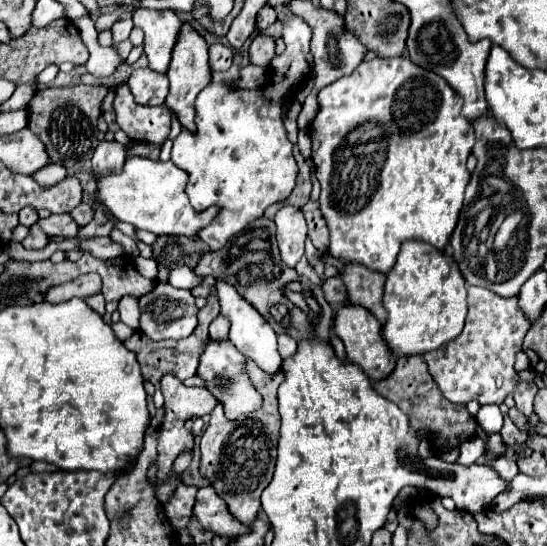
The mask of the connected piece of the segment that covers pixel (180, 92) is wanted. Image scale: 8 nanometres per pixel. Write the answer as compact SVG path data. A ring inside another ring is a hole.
M183 24L183 28L181 28L179 40L175 44L175 50L173 50L173 60L171 60L167 78L171 82L171 90L169 90L169 96L165 100L165 106L175 112L181 126L185 126L189 132L195 132L195 122L193 122L195 108L193 108L193 104L195 104L197 94L211 82L211 68L209 68L209 54L207 54L205 40L189 24Z

